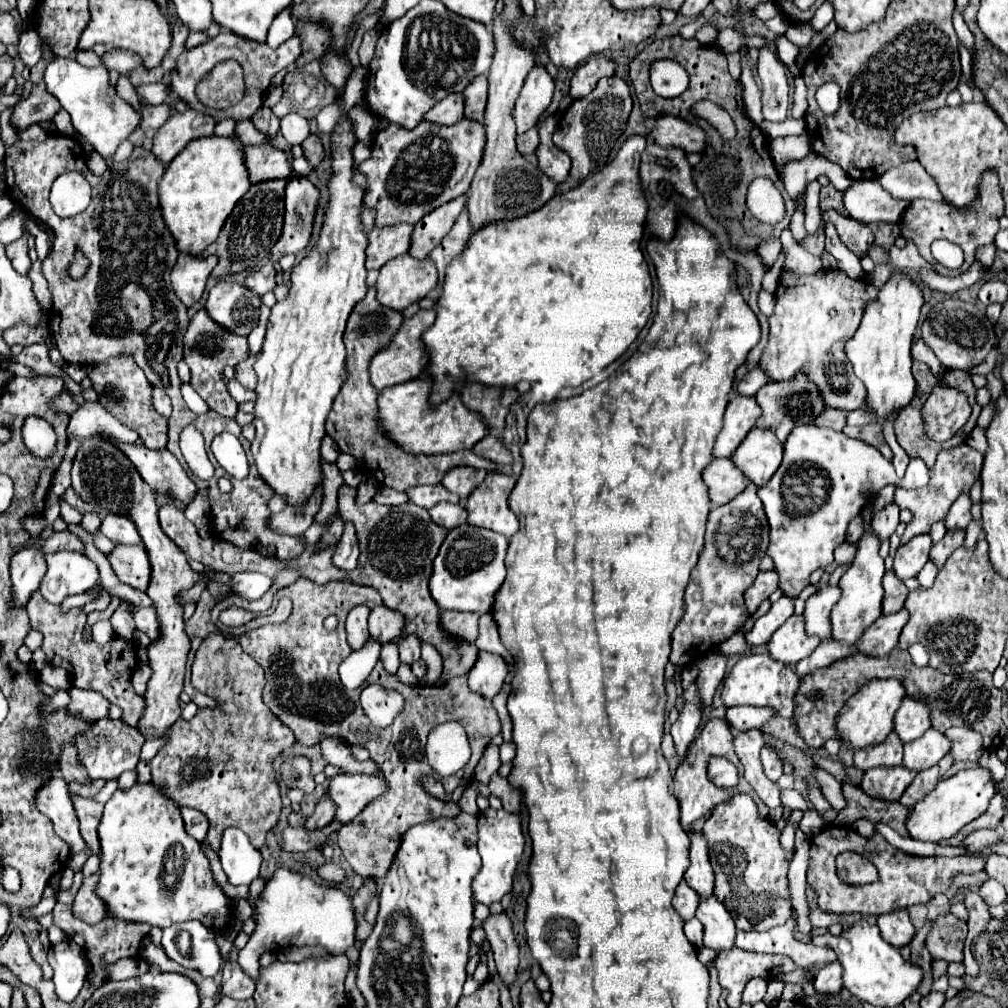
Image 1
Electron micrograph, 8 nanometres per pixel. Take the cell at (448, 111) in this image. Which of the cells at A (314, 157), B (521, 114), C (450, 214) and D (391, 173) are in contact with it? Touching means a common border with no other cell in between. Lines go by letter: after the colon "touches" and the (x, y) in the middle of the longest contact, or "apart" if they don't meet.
A: apart
B: apart
C: apart
D: touches (442, 123)

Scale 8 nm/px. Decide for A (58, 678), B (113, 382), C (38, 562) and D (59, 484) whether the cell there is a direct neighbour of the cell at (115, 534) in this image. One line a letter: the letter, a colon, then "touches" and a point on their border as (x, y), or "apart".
A: apart
B: apart
C: apart
D: apart

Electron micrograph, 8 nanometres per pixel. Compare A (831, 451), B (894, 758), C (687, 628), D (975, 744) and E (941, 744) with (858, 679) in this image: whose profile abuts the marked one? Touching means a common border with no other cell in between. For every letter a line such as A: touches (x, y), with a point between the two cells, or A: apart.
A: apart
B: apart
C: apart
D: touches (970, 728)
E: touches (938, 729)

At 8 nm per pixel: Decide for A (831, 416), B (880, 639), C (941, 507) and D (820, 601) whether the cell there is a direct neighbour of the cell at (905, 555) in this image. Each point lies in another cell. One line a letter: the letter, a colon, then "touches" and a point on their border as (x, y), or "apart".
A: apart
B: apart
C: touches (915, 536)
D: apart

